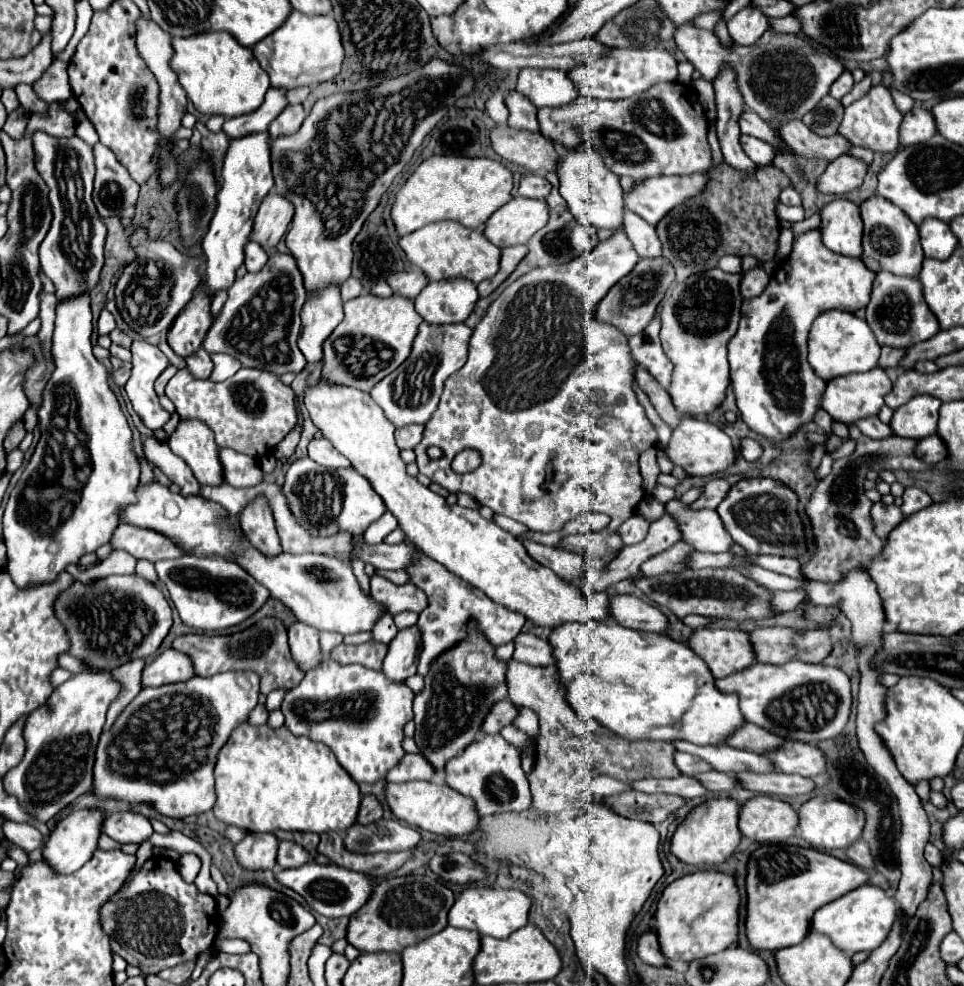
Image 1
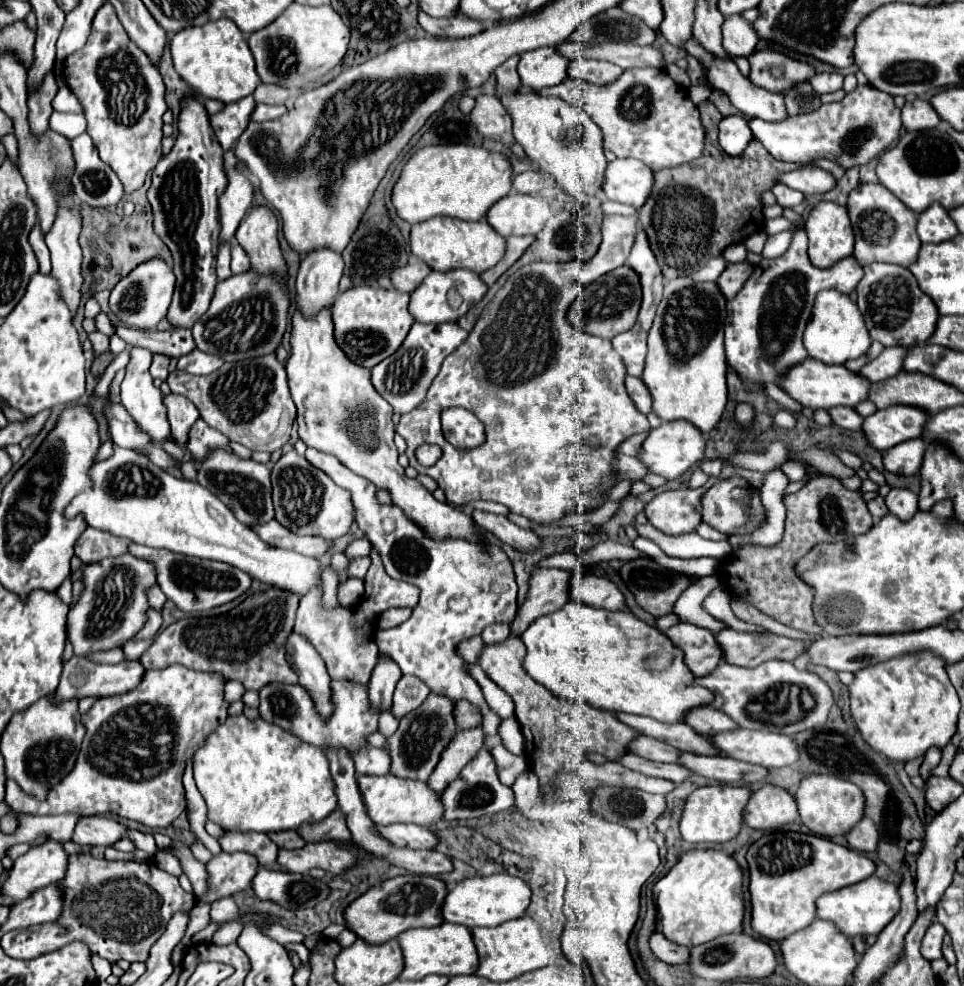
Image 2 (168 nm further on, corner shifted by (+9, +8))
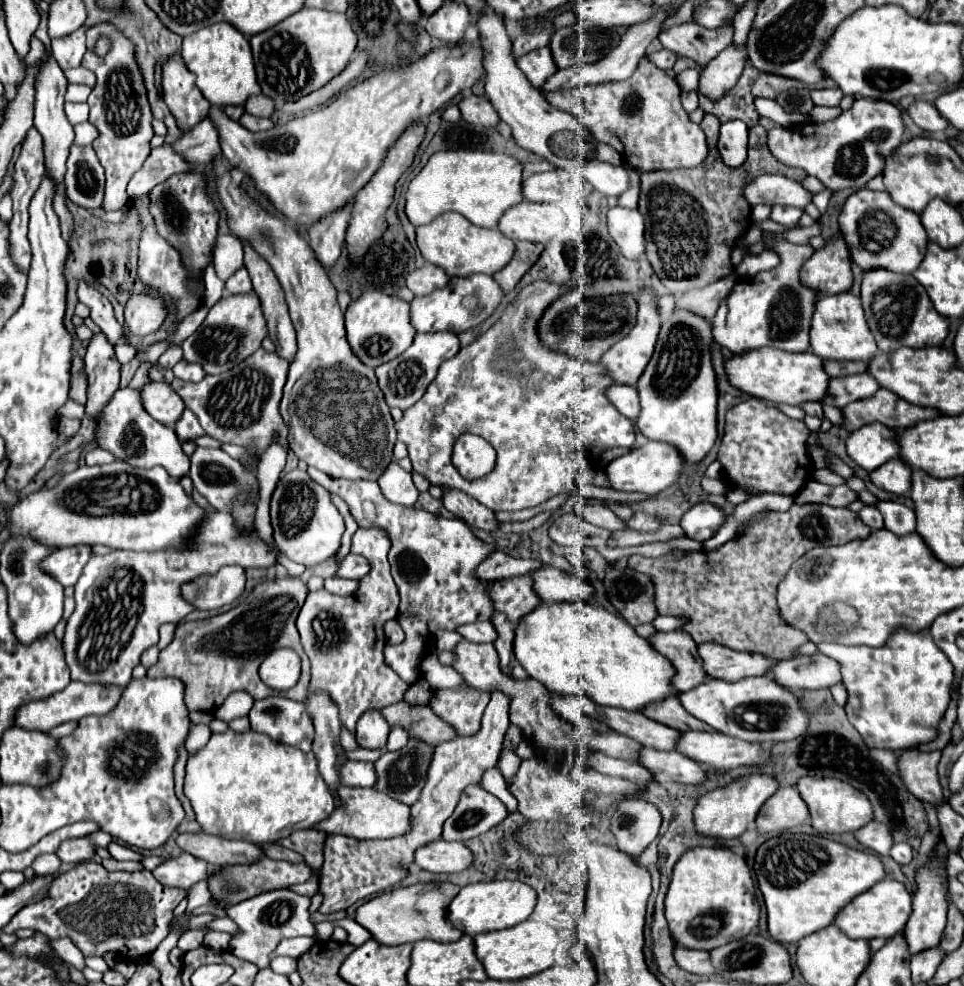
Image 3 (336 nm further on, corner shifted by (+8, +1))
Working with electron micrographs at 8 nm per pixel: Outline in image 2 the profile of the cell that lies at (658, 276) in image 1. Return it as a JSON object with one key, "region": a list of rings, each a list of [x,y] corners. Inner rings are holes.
{"region":[[[620,266],[604,274],[584,290],[574,302],[574,306],[570,308],[568,318],[574,326],[578,326],[578,330],[586,330],[590,334],[612,340],[616,334],[626,332],[630,330],[630,326],[634,326],[634,322],[638,320],[640,302],[642,302],[642,288],[640,288],[638,274],[630,266]]]}

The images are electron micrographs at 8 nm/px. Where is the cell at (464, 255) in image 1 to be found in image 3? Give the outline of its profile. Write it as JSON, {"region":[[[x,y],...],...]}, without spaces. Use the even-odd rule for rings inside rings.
{"region":[[[443,213],[429,225],[417,227],[417,247],[429,263],[443,267],[449,277],[467,277],[471,273],[493,275],[503,269],[515,253],[513,241],[499,229],[477,227],[459,213]]]}

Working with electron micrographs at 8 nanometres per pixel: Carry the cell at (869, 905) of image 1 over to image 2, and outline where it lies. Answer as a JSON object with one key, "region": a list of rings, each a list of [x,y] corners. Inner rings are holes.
{"region":[[[870,876],[862,882],[846,886],[836,892],[828,892],[816,900],[816,918],[834,922],[836,928],[846,936],[854,938],[858,934],[880,934],[880,930],[894,918],[898,912],[900,898],[896,884],[884,882],[876,876]]]}

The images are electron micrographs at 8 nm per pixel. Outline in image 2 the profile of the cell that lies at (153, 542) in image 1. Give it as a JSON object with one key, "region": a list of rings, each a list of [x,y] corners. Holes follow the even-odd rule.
{"region":[[[86,528],[86,532],[78,538],[74,552],[82,562],[92,564],[102,558],[126,554],[128,546],[130,546],[128,538],[120,538],[98,528]]]}

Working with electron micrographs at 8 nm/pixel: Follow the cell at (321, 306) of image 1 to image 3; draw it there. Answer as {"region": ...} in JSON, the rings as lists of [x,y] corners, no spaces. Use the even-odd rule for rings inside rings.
{"region":[[[349,201],[341,209],[315,221],[309,229],[309,245],[325,269],[329,269],[341,255],[345,229],[347,229],[349,217],[351,217],[351,207],[353,207],[353,203]]]}

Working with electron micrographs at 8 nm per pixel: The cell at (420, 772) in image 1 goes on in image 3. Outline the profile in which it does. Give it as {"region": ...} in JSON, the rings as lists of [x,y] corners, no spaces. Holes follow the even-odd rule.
{"region":[[[347,761],[339,769],[339,785],[345,787],[373,787],[375,785],[375,769],[373,763]]]}

